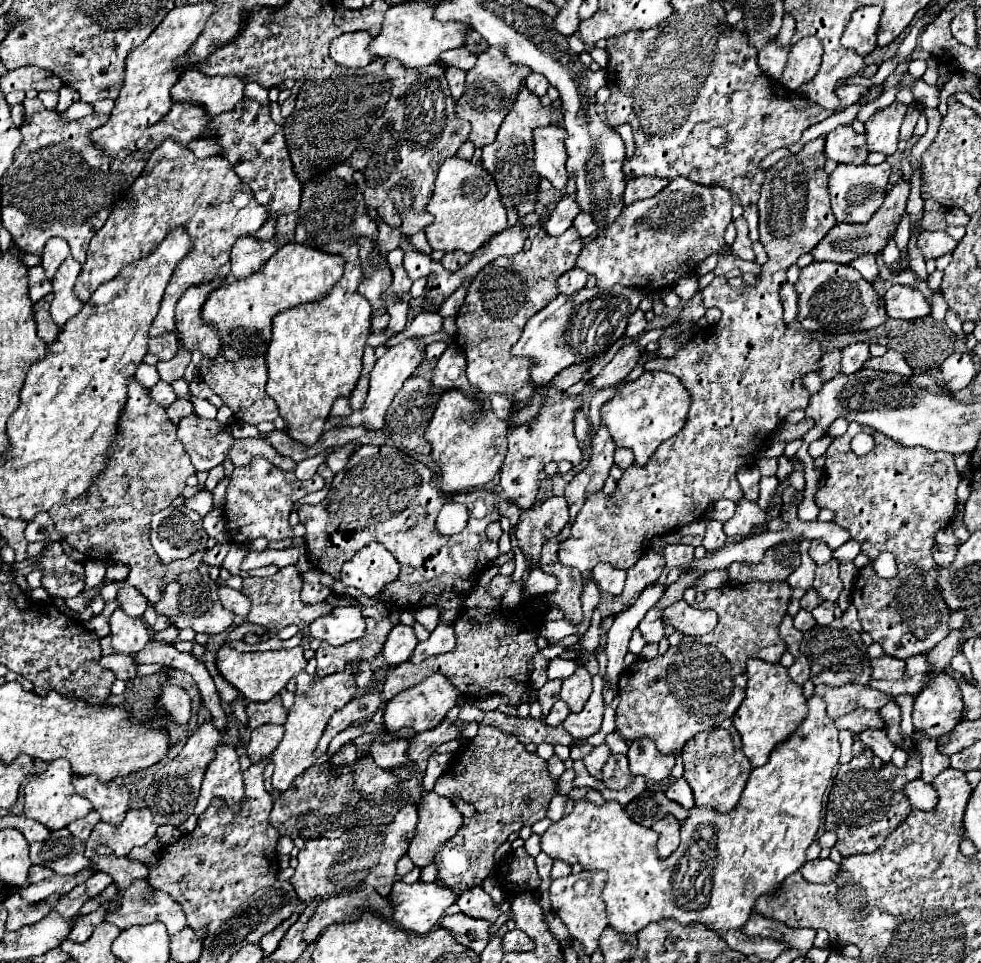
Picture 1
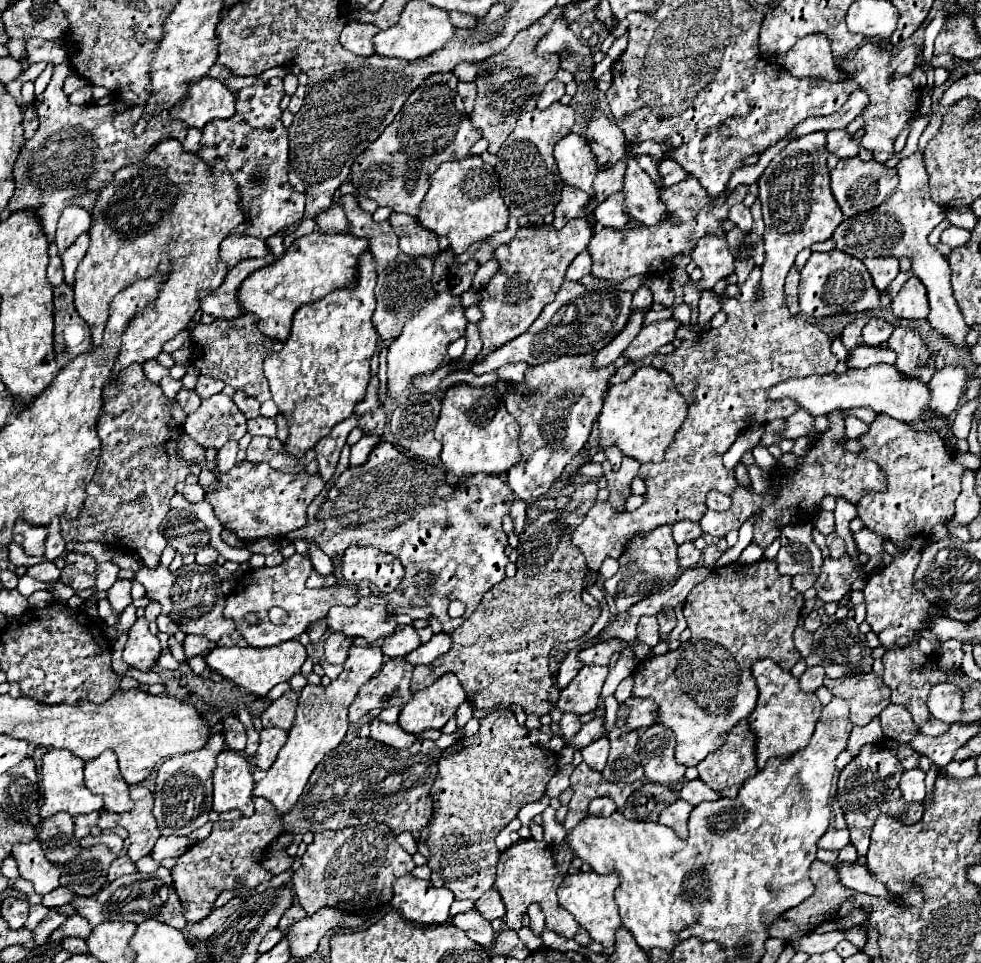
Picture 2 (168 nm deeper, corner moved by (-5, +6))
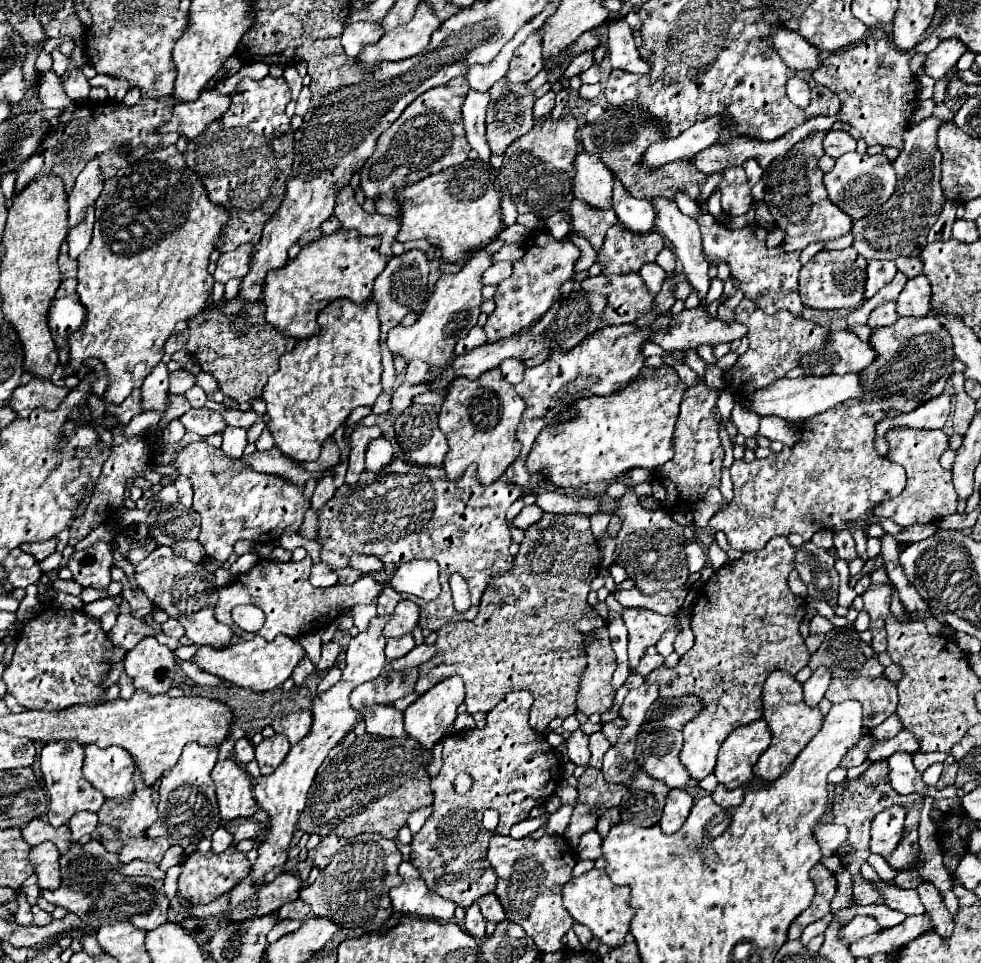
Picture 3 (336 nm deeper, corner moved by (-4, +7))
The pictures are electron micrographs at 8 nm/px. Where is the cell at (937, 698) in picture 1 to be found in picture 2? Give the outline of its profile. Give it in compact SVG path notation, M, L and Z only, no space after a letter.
M943 681L931 687L931 693L927 697L927 709L935 719L943 723L955 723L959 719L961 707L963 707L963 691L957 689L955 683Z

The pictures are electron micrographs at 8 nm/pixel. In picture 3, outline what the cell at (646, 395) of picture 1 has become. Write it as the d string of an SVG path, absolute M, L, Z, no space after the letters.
M662 366L658 370L644 368L642 374L636 380L632 380L626 388L622 388L620 392L578 400L578 404L570 408L572 412L570 422L564 422L560 418L556 420L552 428L546 428L544 432L538 434L528 454L526 468L530 472L546 472L546 480L562 488L578 488L588 482L614 482L616 478L624 476L626 472L634 468L654 470L666 464L674 456L674 448L672 448L674 426L678 420L682 392L686 392L686 388L688 386L678 378L676 370Z

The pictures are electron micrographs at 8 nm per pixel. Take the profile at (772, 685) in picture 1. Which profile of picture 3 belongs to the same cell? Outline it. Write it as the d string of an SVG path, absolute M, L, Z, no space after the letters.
M776 670L768 676L766 686L764 686L764 720L772 732L772 744L756 762L754 774L756 778L774 782L786 772L788 764L802 752L802 748L822 728L822 714L818 708L806 706L804 696L802 696L802 684L798 684L792 676L788 676L788 672Z

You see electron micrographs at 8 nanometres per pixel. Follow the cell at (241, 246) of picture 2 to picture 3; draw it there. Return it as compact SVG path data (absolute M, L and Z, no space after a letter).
M232 250L226 254L220 254L218 258L218 268L214 272L214 280L226 284L230 278L242 278L250 270L250 260L252 260L252 250Z

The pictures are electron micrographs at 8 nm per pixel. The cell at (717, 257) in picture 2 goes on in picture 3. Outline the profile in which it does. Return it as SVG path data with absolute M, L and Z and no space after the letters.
M678 194L676 204L684 214L694 216L694 220L698 222L702 232L702 242L704 242L704 254L708 256L708 262L712 264L726 262L730 266L732 278L736 278L740 284L744 298L756 302L758 308L762 308L766 314L776 314L780 310L788 310L794 316L802 314L804 306L798 296L798 272L802 268L798 260L800 252L784 252L782 246L768 248L766 246L768 230L758 224L750 224L738 230L718 224L708 212L702 212L702 208L688 196Z

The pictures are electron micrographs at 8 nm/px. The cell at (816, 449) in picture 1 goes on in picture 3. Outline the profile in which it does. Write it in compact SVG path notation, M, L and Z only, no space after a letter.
M942 394L938 398L932 398L918 406L914 412L900 414L898 418L886 418L876 426L876 436L886 436L888 428L924 428L924 430L936 430L944 428L946 418L950 414L950 394Z

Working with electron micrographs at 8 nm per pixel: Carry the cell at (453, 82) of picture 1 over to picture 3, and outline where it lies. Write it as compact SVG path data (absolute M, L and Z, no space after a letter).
M470 90L464 106L462 106L462 116L464 116L464 124L466 124L466 134L468 134L468 142L470 146L479 154L479 159L490 165L492 152L488 148L486 141L486 108L488 108L488 94L486 92L476 92Z

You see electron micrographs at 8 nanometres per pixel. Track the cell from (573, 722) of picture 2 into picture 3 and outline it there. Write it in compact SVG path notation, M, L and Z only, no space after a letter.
M582 730L572 732L572 736L566 740L568 756L576 766L588 766L590 762L590 750L588 750L588 736Z

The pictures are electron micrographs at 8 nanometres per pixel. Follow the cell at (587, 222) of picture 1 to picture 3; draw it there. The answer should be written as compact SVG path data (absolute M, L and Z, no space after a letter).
M618 180L614 184L614 212L618 216L618 222L632 232L646 234L654 228L654 206L648 200L638 200L630 196Z

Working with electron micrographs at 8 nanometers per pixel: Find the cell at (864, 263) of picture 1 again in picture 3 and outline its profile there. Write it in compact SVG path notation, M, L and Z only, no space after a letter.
M870 260L868 262L868 278L864 286L864 298L870 300L880 288L884 288L888 282L892 282L896 274L896 264L890 260Z

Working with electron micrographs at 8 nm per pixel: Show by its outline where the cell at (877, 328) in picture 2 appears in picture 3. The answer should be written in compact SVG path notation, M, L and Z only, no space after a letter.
M896 300L892 302L886 302L878 308L872 310L870 314L870 320L868 320L868 326L870 328L876 328L876 326L890 326L898 320L898 314L896 314Z

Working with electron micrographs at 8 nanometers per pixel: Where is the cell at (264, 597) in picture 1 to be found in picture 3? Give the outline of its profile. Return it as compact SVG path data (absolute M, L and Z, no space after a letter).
M306 556L302 562L260 560L250 572L240 574L230 586L218 588L220 598L216 602L214 618L218 622L234 628L232 632L236 636L252 638L252 634L246 636L242 630L238 630L238 626L232 620L232 608L236 608L240 604L254 604L254 606L262 608L266 614L266 624L262 626L262 630L256 632L256 636L262 636L268 642L272 642L278 634L284 634L288 638L298 638L308 632L322 630L324 626L334 622L340 614L344 614L346 610L350 610L356 604L372 604L384 590L384 584L376 582L372 576L364 576L352 586L336 584L330 588L316 588L310 584L310 568L312 568L310 556Z

